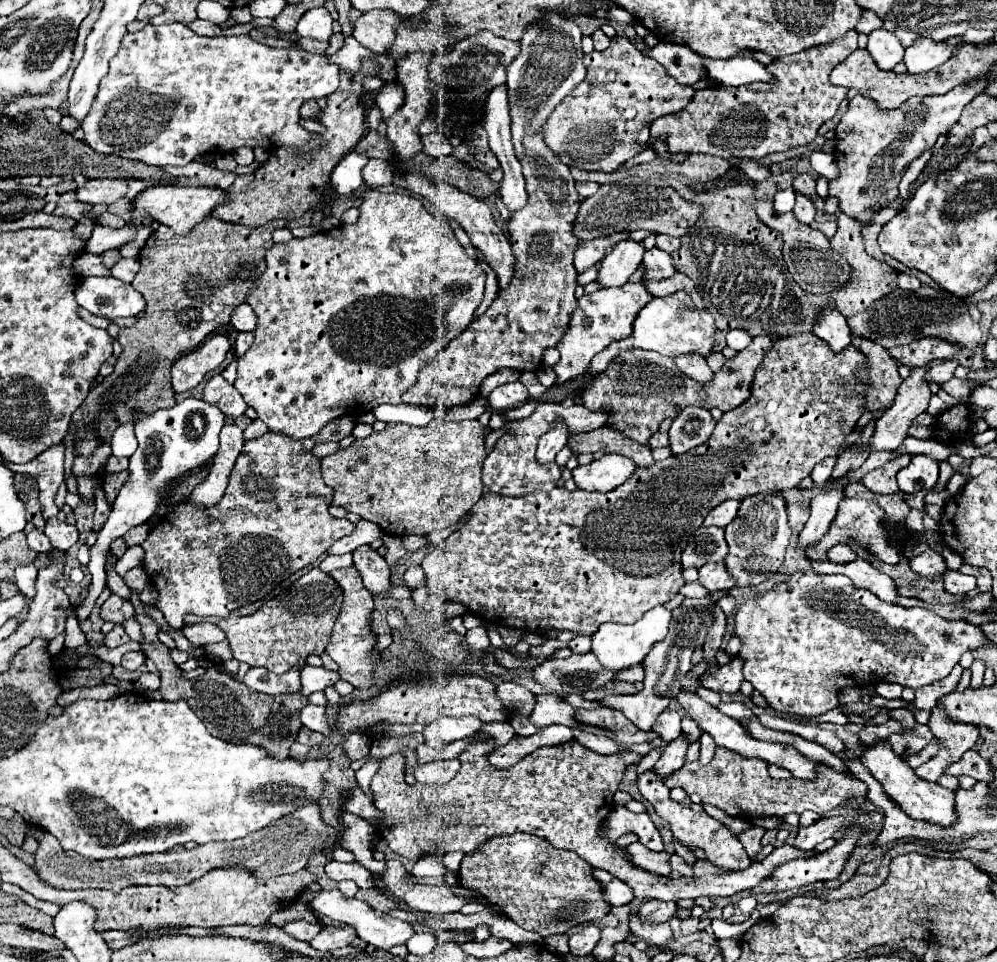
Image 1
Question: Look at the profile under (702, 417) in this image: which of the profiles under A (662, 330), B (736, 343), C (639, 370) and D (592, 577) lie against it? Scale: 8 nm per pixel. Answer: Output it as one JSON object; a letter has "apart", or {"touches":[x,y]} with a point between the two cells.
{"A":"apart","B":"apart","C":{"touches":[689,406]},"D":{"touches":[696,446]}}

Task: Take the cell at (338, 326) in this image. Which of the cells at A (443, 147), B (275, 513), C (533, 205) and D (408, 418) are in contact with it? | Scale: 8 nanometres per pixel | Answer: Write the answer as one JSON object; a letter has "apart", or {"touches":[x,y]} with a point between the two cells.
{"A":"apart","B":{"touches":[313,434]},"C":{"touches":[436,357]},"D":{"touches":[386,403]}}

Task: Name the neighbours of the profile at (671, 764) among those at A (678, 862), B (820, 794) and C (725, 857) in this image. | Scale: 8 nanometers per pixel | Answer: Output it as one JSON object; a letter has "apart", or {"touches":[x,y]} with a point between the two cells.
{"A":"apart","B":{"touches":[673,772]},"C":{"touches":[656,776]}}

